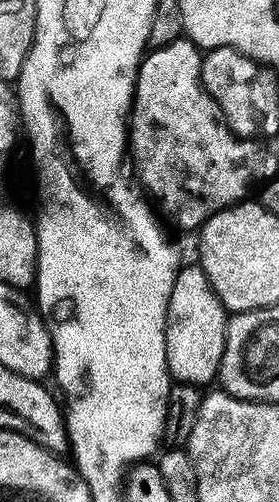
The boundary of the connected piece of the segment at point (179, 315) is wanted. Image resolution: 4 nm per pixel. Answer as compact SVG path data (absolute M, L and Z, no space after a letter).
M201 267L194 269L179 268L178 278L172 287L170 306L168 307L168 324L166 324L166 358L170 368L170 376L175 382L183 385L197 385L210 387L219 380L226 346L226 326L228 324L228 311L222 306L222 301L216 295L208 275Z

